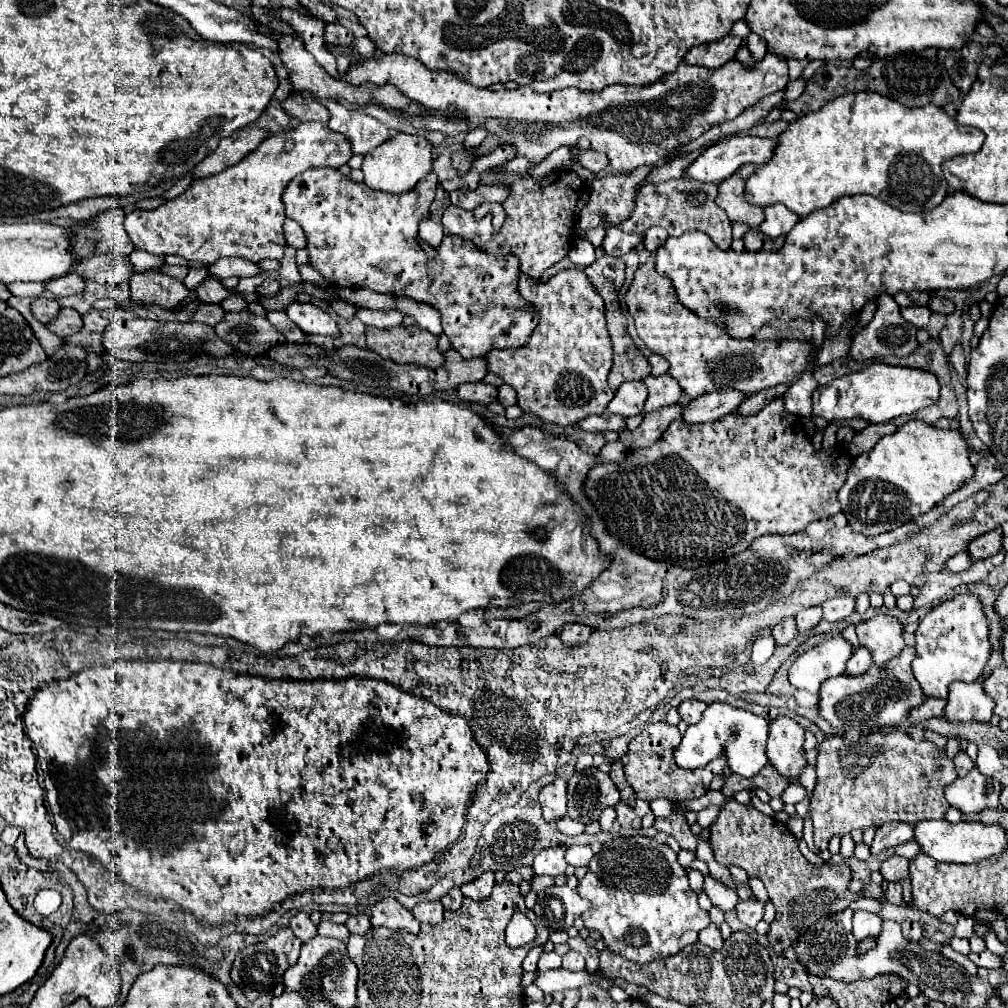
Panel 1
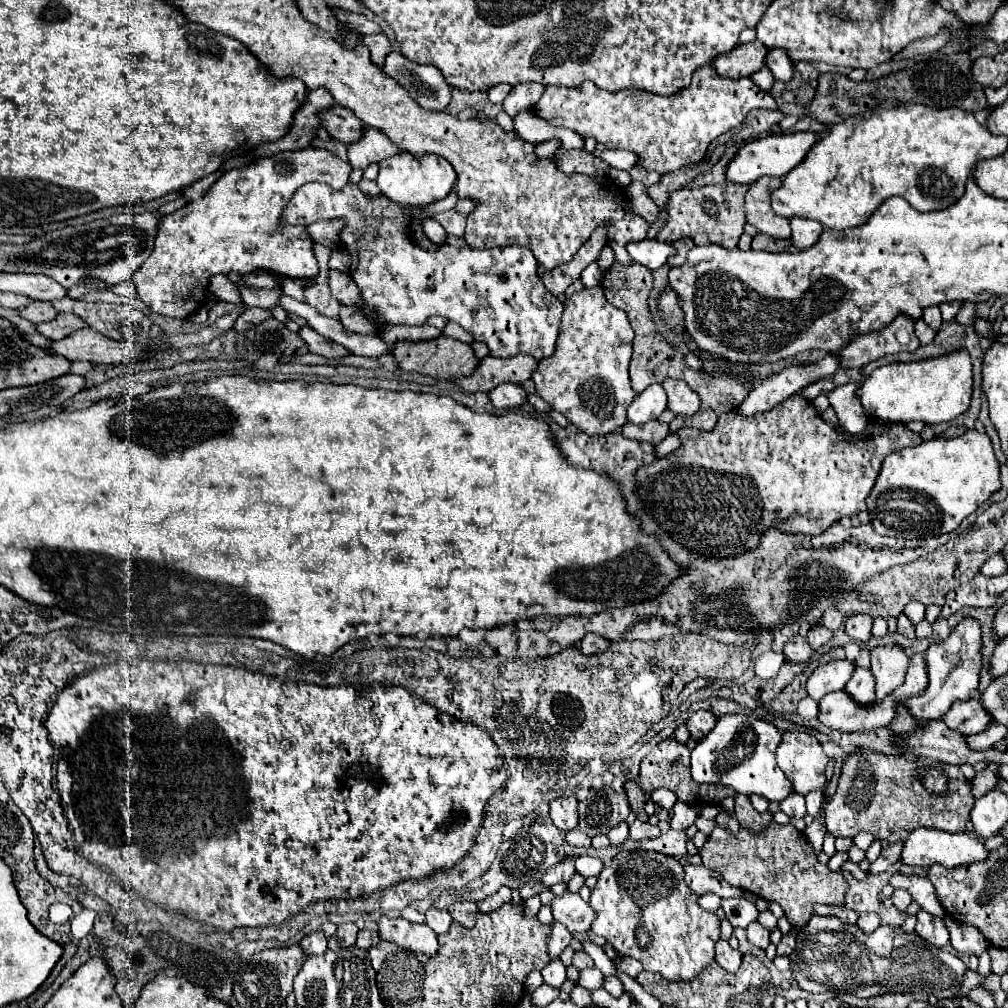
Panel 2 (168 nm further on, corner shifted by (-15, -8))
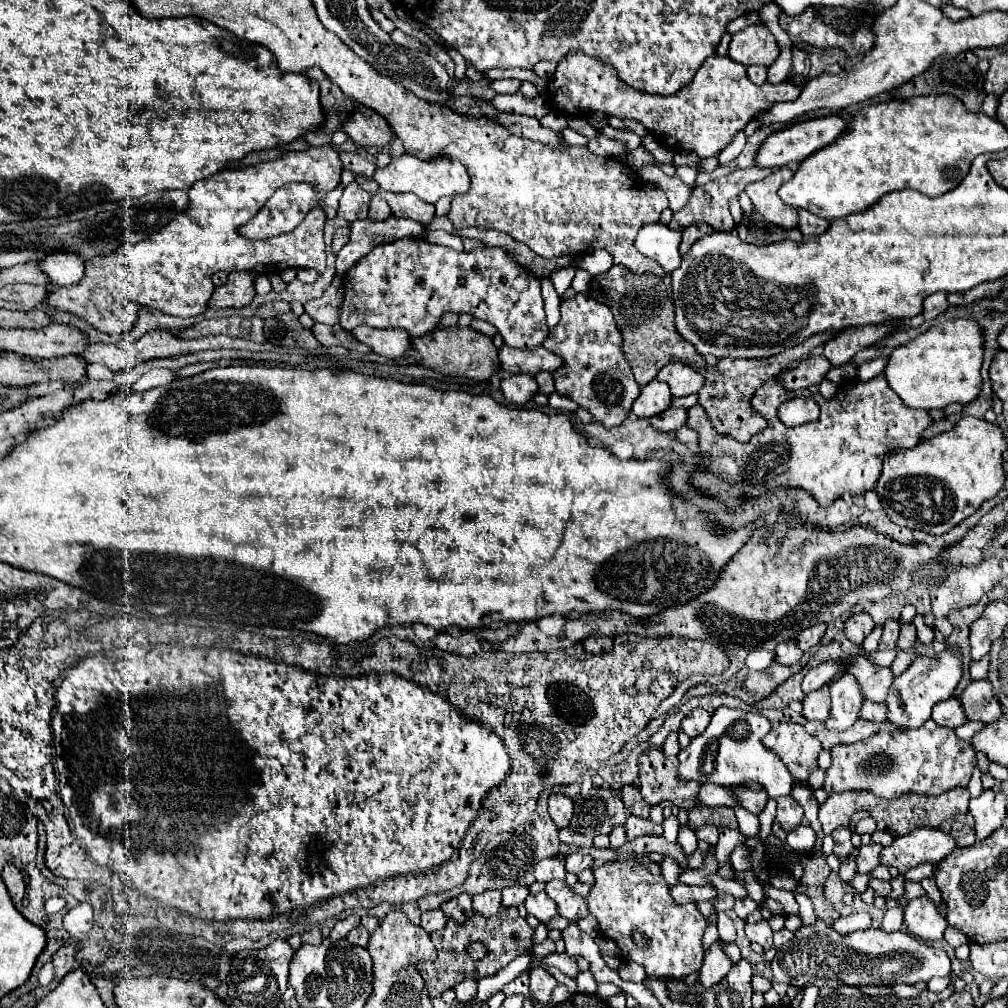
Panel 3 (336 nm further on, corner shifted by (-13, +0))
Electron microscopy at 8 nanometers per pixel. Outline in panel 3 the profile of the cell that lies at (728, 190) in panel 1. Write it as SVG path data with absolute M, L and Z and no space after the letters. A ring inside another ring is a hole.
M785 166L785 168L777 168L767 178L753 182L745 188L745 194L751 198L755 210L765 218L765 222L785 230L791 230L797 226L797 210L781 202L781 198L777 196L777 190L785 180L791 180L791 178L793 178L793 170Z

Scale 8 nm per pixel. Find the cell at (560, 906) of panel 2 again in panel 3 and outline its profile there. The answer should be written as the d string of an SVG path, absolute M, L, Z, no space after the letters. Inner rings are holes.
M549 882L545 892L557 902L559 914L567 920L579 920L589 914L589 908L575 908L575 892L565 882Z

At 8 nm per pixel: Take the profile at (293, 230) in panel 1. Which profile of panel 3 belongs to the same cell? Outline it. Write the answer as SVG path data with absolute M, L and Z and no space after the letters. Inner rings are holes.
M351 182L343 192L343 198L337 208L337 216L347 218L347 220L367 218L369 200L371 200L371 196L365 190L361 190L357 182Z

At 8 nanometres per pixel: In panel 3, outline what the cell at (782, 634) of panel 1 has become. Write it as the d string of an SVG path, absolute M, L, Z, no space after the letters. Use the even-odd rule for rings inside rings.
M789 638L785 642L781 642L775 649L775 660L781 664L797 664L797 660L803 656L803 650L797 646L795 638Z

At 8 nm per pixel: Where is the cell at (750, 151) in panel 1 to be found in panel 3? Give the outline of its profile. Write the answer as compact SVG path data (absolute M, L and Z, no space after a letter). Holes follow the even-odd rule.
M825 116L825 118L813 118L813 120L803 120L803 122L795 122L783 130L773 132L771 136L767 136L763 140L763 144L759 146L757 154L755 154L755 166L761 168L781 168L787 166L791 162L803 162L805 156L813 154L815 150L831 144L841 132L845 130L845 122L841 116Z

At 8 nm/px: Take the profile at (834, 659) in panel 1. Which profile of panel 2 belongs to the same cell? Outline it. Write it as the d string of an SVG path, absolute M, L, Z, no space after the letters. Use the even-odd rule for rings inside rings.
M831 660L823 666L819 666L809 678L807 678L807 694L813 700L821 700L825 694L843 690L849 682L855 666L849 660Z

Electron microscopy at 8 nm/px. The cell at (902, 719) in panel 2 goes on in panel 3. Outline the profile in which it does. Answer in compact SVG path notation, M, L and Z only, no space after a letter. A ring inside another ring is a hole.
M867 700L865 706L861 708L861 718L873 720L873 722L887 720L887 704L885 702L871 702L871 700Z

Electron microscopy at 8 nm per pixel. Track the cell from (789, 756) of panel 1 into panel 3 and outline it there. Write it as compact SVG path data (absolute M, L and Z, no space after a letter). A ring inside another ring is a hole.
M779 722L773 726L771 734L765 736L765 746L777 752L789 770L797 774L797 778L807 780L813 770L819 768L817 756L823 750L821 742L811 736L801 724L795 722Z

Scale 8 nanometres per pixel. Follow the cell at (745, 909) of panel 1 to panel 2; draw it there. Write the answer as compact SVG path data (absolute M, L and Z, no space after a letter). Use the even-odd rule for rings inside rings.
M751 922L751 926L747 926L747 940L753 946L765 950L769 946L769 930L763 928L759 922Z

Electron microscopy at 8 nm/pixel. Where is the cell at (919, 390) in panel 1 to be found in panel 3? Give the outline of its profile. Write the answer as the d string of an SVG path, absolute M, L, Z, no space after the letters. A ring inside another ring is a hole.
M947 320L929 328L905 346L891 352L883 370L889 388L909 408L939 410L947 404L967 404L981 392L981 362L983 362L983 338L977 322L973 320Z

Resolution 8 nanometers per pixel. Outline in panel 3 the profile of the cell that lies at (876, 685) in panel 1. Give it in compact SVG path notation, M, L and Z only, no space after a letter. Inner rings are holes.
M821 688L815 692L809 692L803 700L803 716L807 720L821 720L825 722L831 712L831 702L829 702L829 688Z

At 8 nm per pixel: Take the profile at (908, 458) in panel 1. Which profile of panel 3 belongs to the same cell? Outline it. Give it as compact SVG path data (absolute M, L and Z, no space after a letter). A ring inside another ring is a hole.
M965 416L961 418L951 432L937 434L929 440L921 440L913 448L895 448L883 458L883 472L875 486L875 492L881 498L883 510L889 520L899 526L915 528L927 534L945 534L949 528L957 526L969 518L985 500L993 498L1003 488L1003 460L1001 454L1007 450L1005 436L995 424L989 424L981 418Z

